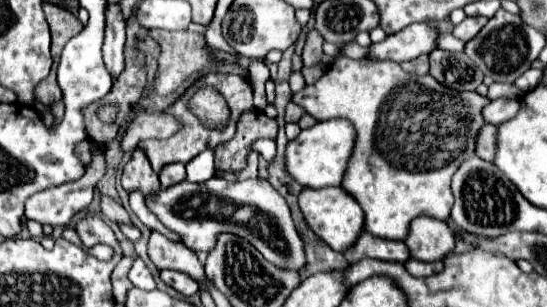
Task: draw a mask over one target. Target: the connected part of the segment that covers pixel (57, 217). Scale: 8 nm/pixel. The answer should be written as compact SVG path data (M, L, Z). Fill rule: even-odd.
M97 146L97 154L93 156L93 162L89 164L87 172L83 174L81 180L75 180L75 182L69 182L69 184L63 184L63 186L53 186L53 188L47 188L47 190L41 190L39 194L33 194L29 200L27 200L27 206L25 206L25 216L29 220L35 220L39 224L47 224L47 226L65 226L71 222L73 214L79 212L79 210L85 210L91 200L93 200L93 188L95 184L101 180L101 176L105 174L105 160L103 160L103 146Z

